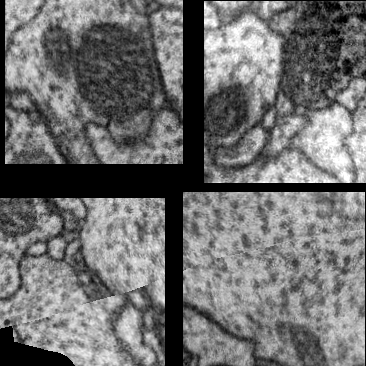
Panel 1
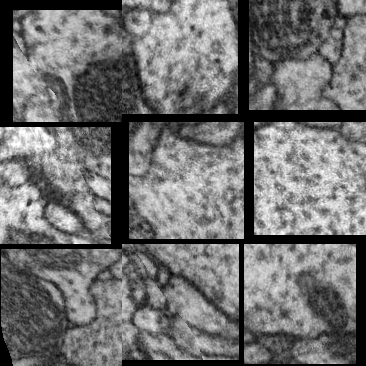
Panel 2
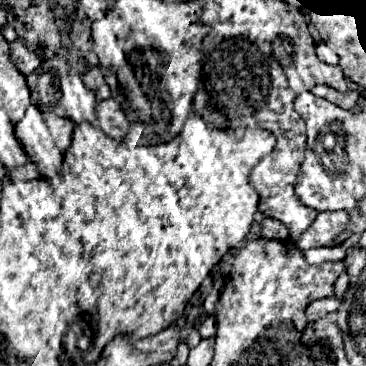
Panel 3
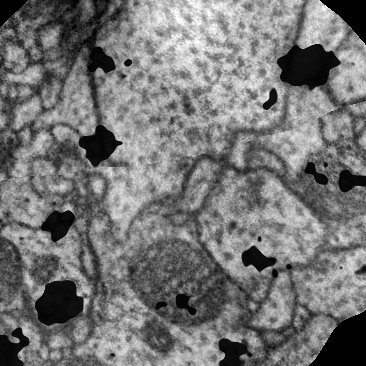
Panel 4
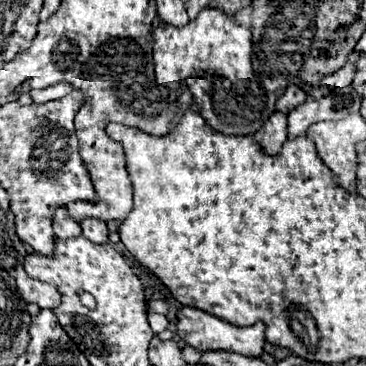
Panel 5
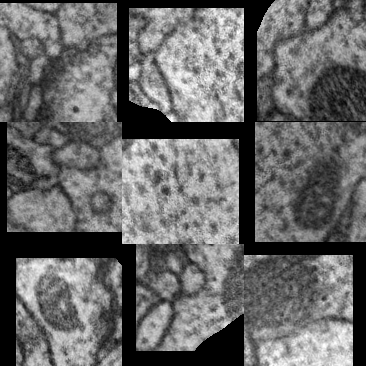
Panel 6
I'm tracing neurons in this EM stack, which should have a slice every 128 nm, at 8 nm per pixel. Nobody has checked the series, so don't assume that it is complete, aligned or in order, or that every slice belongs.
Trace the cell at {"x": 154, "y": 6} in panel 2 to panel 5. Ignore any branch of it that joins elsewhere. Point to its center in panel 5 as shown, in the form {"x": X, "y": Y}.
{"x": 171, "y": 7}

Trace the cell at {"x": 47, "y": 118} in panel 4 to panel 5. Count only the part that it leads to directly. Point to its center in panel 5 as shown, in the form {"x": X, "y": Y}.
{"x": 207, "y": 332}

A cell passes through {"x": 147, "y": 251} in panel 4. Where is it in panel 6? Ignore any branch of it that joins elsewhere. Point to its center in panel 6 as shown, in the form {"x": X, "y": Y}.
{"x": 288, "y": 271}

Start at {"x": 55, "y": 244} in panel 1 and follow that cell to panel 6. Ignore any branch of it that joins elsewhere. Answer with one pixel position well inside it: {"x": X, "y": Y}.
{"x": 30, "y": 47}

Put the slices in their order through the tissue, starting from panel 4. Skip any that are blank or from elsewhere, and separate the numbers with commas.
4, 2, 1, 5, 3, 6

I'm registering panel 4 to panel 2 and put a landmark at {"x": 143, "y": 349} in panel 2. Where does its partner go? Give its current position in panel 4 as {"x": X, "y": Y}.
{"x": 34, "y": 134}

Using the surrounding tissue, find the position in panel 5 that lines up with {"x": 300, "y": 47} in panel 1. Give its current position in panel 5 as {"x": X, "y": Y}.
{"x": 272, "y": 47}

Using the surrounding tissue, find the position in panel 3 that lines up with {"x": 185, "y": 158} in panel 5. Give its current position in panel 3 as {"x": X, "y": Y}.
{"x": 196, "y": 170}

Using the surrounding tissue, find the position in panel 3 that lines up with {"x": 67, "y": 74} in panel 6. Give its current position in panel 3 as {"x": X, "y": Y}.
{"x": 282, "y": 268}

